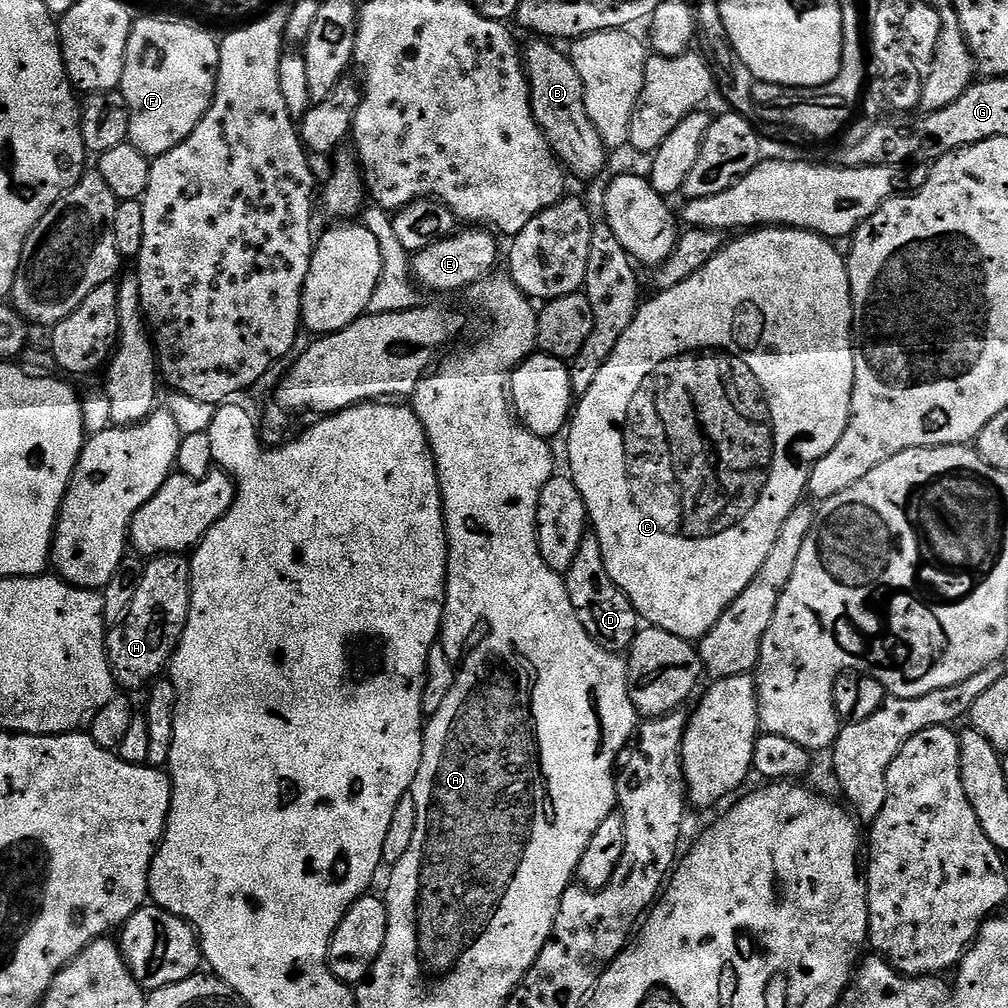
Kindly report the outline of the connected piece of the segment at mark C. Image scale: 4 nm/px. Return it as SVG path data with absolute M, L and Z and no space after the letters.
M765 226L745 231L737 236L740 236L737 240L732 240L729 244L727 241L721 247L719 254L710 258L710 262L706 262L706 266L702 266L702 270L698 270L698 274L686 278L670 290L656 292L653 300L645 299L641 303L634 322L630 322L630 330L626 330L626 334L622 334L622 338L618 338L618 346L614 346L614 354L610 354L610 358L606 358L606 366L602 366L602 370L598 370L598 375L594 377L594 383L590 386L590 390L586 390L586 394L575 401L574 411L566 429L569 468L567 471L582 494L584 505L588 511L591 531L598 538L598 542L602 542L602 558L606 562L606 570L610 574L610 578L614 578L616 585L626 594L626 598L634 606L636 615L645 625L661 628L670 634L678 634L678 638L693 642L699 642L710 631L714 622L718 622L718 618L722 618L722 614L730 606L730 602L734 602L734 598L738 598L738 594L742 594L742 590L746 590L746 586L750 586L754 574L758 574L758 570L762 570L762 562L766 562L766 558L770 555L770 549L778 539L778 530L782 530L782 522L786 522L786 518L790 518L790 510L794 510L805 499L810 470L826 454L830 454L830 450L834 450L834 446L838 446L848 425L852 409L852 391L854 390L852 291L850 290L848 265L842 252L832 245L835 243L829 237L820 236L817 232L805 232L802 228Z

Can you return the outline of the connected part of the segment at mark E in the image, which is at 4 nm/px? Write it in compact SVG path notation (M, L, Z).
M464 226L455 234L434 242L434 246L426 246L426 250L415 253L410 260L410 276L421 289L428 292L460 292L471 289L472 285L480 283L493 271L496 264L496 255L500 248L496 245L497 237L483 226Z

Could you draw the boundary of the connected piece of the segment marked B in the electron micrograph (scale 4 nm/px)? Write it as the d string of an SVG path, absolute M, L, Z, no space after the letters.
M544 38L533 39L529 48L523 49L524 72L528 75L528 89L532 103L532 117L548 139L556 159L569 173L580 180L592 180L604 168L610 155L594 122L588 117L584 105L582 78L572 64L571 55L559 52L555 43Z

